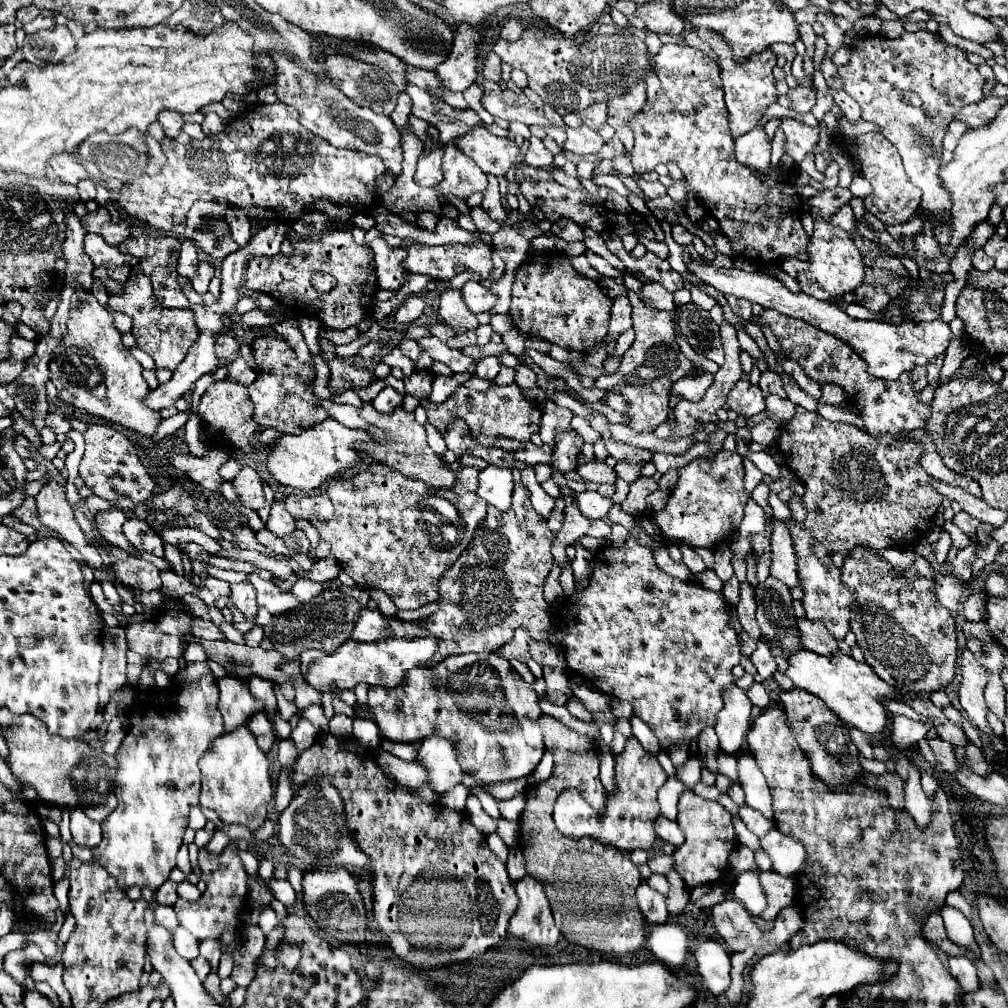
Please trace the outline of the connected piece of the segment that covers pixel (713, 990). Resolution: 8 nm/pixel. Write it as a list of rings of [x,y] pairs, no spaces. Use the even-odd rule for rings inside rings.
[[[700,940],[692,952],[702,984],[710,994],[722,994],[730,986],[730,958],[728,952],[714,940]]]

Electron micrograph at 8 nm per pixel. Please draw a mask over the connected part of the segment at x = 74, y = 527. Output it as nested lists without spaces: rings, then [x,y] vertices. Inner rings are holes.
[[[50,480],[44,484],[44,488],[36,496],[36,508],[38,508],[38,518],[44,526],[50,530],[58,532],[66,542],[70,542],[78,552],[82,552],[84,562],[90,568],[102,568],[102,558],[98,554],[98,548],[92,548],[86,542],[84,532],[80,530],[78,522],[72,516],[70,504],[64,498],[64,490],[56,480]]]

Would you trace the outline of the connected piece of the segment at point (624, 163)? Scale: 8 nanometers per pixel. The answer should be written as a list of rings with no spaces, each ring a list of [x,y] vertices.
[[[619,156],[614,158],[613,160],[613,167],[623,174],[627,176],[632,176],[634,173],[634,169],[630,158],[627,156]]]

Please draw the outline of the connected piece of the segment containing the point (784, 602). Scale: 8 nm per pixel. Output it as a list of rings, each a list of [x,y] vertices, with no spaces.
[[[766,578],[766,582],[756,586],[756,604],[756,620],[762,636],[782,650],[784,660],[790,660],[790,656],[804,646],[800,642],[788,586],[776,578]]]

